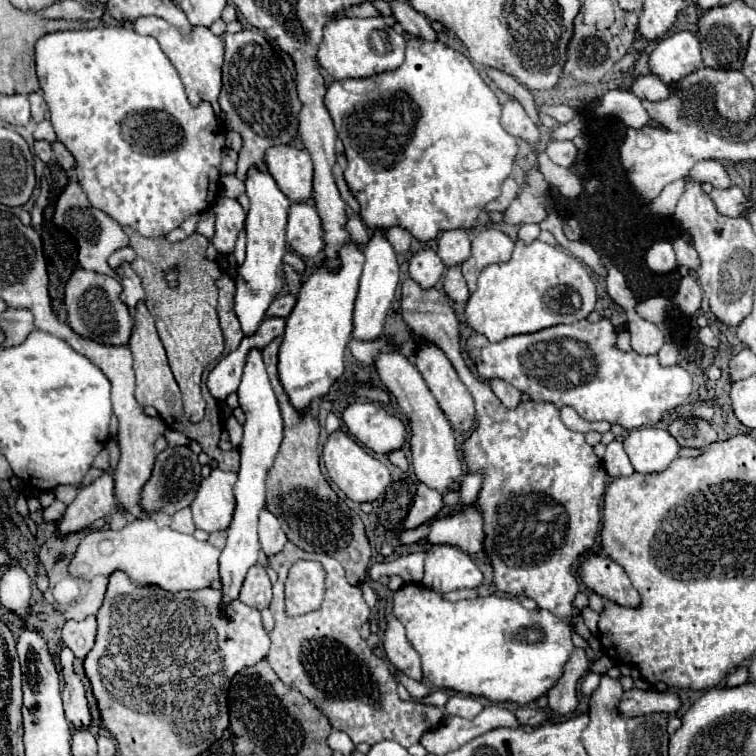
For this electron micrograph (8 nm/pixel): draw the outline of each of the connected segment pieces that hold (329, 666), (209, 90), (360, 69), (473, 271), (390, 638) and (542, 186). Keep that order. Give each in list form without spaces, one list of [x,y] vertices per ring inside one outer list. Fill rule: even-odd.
[[[287,542],[283,552],[269,558],[269,566],[277,572],[279,580],[273,584],[273,602],[269,610],[275,616],[271,630],[271,650],[267,656],[273,672],[287,684],[297,688],[309,700],[319,700],[317,708],[329,718],[331,726],[351,736],[355,744],[367,742],[369,746],[383,740],[395,740],[409,748],[419,742],[425,732],[433,732],[443,724],[443,710],[431,704],[401,700],[397,694],[397,680],[389,664],[375,656],[367,642],[361,638],[359,628],[369,618],[361,590],[345,580],[343,566],[327,554],[309,554]],[[297,560],[317,560],[325,568],[325,600],[319,610],[303,616],[285,614],[285,576]]]
[[[145,16],[145,18],[137,18],[135,20],[135,32],[137,34],[147,34],[153,36],[161,50],[167,54],[167,58],[171,60],[171,64],[175,66],[175,70],[181,76],[181,82],[185,86],[187,98],[193,106],[201,104],[201,102],[209,102],[213,106],[213,110],[217,112],[217,118],[221,122],[225,122],[225,114],[221,112],[217,98],[221,92],[221,66],[223,66],[223,38],[211,34],[209,28],[197,26],[191,34],[183,36],[179,34],[179,30],[175,26],[171,26],[169,22],[157,18],[157,16]]]
[[[341,16],[331,20],[323,30],[323,42],[319,44],[319,66],[333,78],[369,78],[381,72],[397,70],[405,56],[405,38],[385,24],[381,16],[375,18],[349,18]]]
[[[485,228],[475,236],[471,258],[463,264],[463,276],[467,280],[469,292],[475,290],[477,276],[481,274],[481,270],[485,266],[509,260],[513,246],[515,246],[513,240],[507,234],[503,234],[501,230],[495,230],[495,228]]]
[[[387,614],[385,622],[387,622],[387,628],[383,632],[383,648],[385,648],[389,662],[405,676],[413,680],[423,680],[419,654],[407,642],[403,624],[397,620],[395,614]]]
[[[537,168],[527,172],[525,188],[511,202],[511,206],[503,212],[503,222],[507,222],[507,224],[527,224],[527,222],[539,224],[547,216],[547,212],[541,204],[541,198],[547,190],[549,190],[549,186]]]

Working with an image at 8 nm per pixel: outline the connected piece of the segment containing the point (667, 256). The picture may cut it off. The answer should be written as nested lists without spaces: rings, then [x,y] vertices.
[[[665,240],[653,242],[651,248],[649,248],[649,252],[647,252],[647,266],[649,266],[653,272],[657,272],[657,274],[671,272],[671,270],[677,266],[671,244],[665,242]]]

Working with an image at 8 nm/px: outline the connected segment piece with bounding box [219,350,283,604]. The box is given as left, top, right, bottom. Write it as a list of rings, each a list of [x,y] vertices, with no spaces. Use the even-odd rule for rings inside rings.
[[[251,350],[241,386],[237,390],[239,394],[239,406],[245,412],[245,426],[243,426],[243,440],[239,446],[241,454],[241,468],[239,468],[239,480],[235,482],[233,494],[235,494],[235,514],[227,528],[227,544],[219,558],[219,572],[223,582],[223,602],[231,602],[239,596],[239,590],[243,586],[247,570],[257,562],[259,558],[259,538],[257,538],[257,522],[261,508],[265,504],[265,478],[267,472],[273,466],[273,458],[279,450],[279,444],[283,440],[283,418],[277,404],[277,398],[273,394],[269,376],[265,372],[265,364],[261,360],[259,350]]]

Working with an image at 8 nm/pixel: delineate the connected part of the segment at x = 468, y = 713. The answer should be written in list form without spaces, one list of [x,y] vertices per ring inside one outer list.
[[[451,696],[445,712],[451,716],[461,716],[467,720],[473,720],[483,710],[483,704],[475,696]]]

